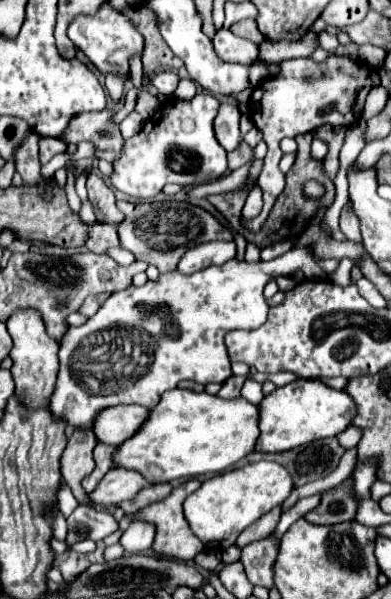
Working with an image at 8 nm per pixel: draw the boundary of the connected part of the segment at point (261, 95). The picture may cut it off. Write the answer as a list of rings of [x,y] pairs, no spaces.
[[[331,55],[321,63],[311,59],[289,59],[279,65],[279,73],[269,81],[263,81],[249,99],[251,121],[263,133],[263,139],[269,147],[263,171],[257,179],[257,185],[263,191],[263,209],[257,217],[245,219],[243,227],[263,227],[267,221],[277,197],[285,187],[285,175],[279,169],[279,141],[283,137],[297,137],[299,133],[317,131],[321,125],[337,125],[337,127],[351,127],[359,121],[365,105],[365,97],[371,87],[365,87],[365,65],[349,59]]]

